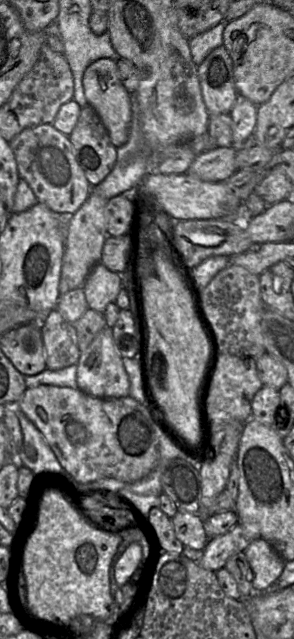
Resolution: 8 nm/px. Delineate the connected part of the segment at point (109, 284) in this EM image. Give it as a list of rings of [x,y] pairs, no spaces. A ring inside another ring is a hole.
[[[99,262],[90,271],[82,288],[88,308],[103,313],[109,303],[116,301],[122,289],[122,278]]]

